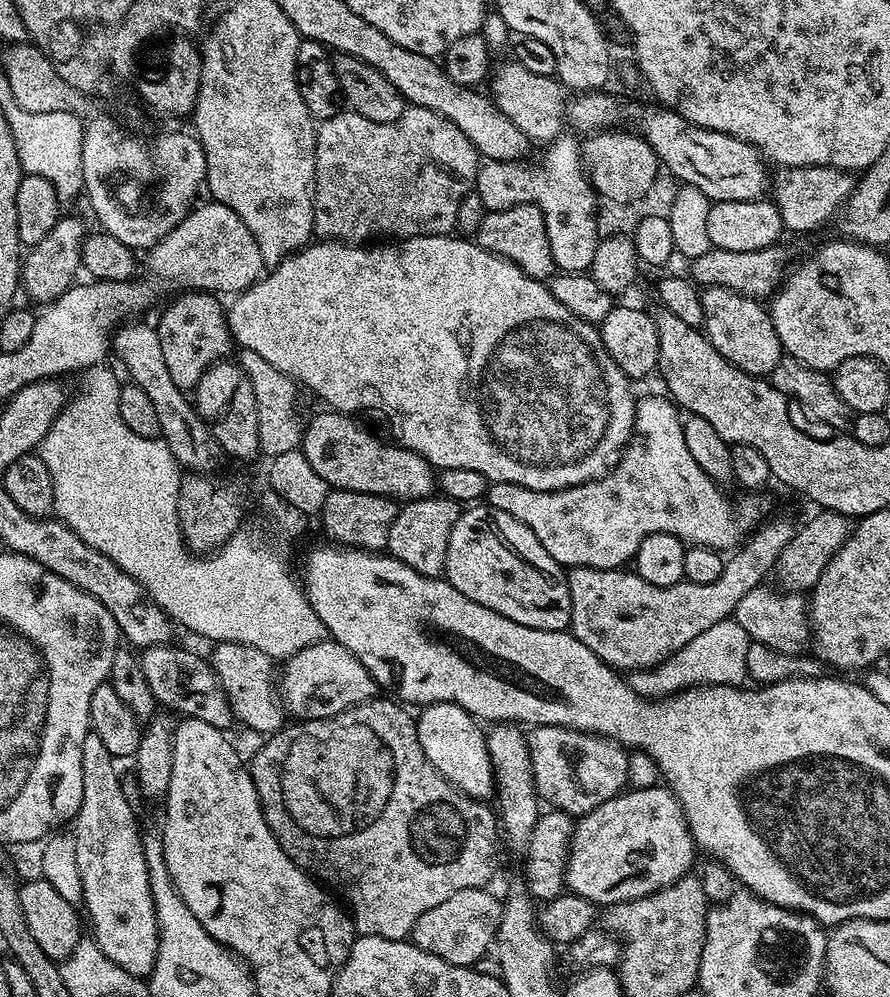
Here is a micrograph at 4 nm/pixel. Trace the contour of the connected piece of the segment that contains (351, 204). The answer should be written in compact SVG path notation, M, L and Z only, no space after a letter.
M405 107L403 114L394 122L370 122L370 118L362 118L362 114L351 110L341 110L329 120L319 121L316 129L316 193L312 199L312 226L317 237L326 240L339 240L345 244L363 245L372 242L375 236L384 238L407 238L409 236L447 236L457 227L456 215L462 200L476 186L476 175L480 172L482 157L476 147L454 124L442 114L426 108Z

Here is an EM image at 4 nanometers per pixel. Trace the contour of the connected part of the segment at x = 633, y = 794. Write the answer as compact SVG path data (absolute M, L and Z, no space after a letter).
M632 788L610 798L610 802L602 802L602 806L594 806L594 810L575 821L564 882L571 895L586 898L591 904L629 904L631 900L654 894L659 888L689 875L693 871L692 859L695 856L698 856L698 849L692 841L688 820L671 788Z

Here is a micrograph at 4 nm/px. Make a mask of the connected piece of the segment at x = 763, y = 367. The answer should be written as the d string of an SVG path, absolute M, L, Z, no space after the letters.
M726 287L704 288L701 291L700 301L702 302L703 316L704 316L704 323L702 325L702 328L705 335L707 336L711 344L714 346L714 348L718 350L718 352L722 354L722 356L726 358L728 362L730 362L736 368L742 370L744 373L748 373L751 376L759 376L761 378L769 377L772 374L775 366L780 361L781 357L784 355L784 351L781 346L780 339L777 336L777 331L774 330L771 313L765 307L763 309L759 305L761 303L755 297L740 295L737 292L731 291L729 288Z

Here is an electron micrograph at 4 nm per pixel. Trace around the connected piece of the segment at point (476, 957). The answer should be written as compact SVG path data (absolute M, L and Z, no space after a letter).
M471 888L458 890L451 898L446 898L439 906L426 910L418 922L414 922L411 943L417 944L422 950L450 962L454 966L479 965L484 955L489 955L496 939L496 932L502 922L504 905L501 897L496 897L488 888Z

